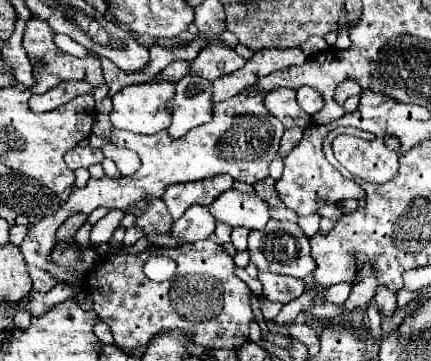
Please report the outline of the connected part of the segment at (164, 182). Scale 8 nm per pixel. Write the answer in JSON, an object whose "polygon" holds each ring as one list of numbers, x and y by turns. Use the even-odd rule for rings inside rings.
{"polygon":[[249,85,239,95,215,103,213,105,213,119,205,125,199,125,191,129,185,137,177,141,169,141,167,131,161,131,157,135,137,135,129,131,113,131,109,135,109,141,127,147,131,151,137,151,141,157,141,167,137,169,135,177,123,177,123,179,89,179,89,183,83,189,75,189,69,199,53,213,43,219,39,219,35,225,29,227,27,237,19,245,25,263,29,267,39,267,51,273,57,281,69,285,69,287,81,287,83,279,79,279,79,273,71,271,69,267,59,267,51,263,51,249,53,249,53,235,59,229,59,225,69,219,75,213,91,215,97,207,107,209,127,209,141,201,145,195,153,193,153,197,161,197,167,185,173,183,187,183,187,181,201,181,207,177,215,177,221,173,231,175,237,181,245,183,257,183,269,177,269,165,277,155,281,137,283,137,283,123,269,113,265,107,265,93,257,91,251,93,255,85]]}

